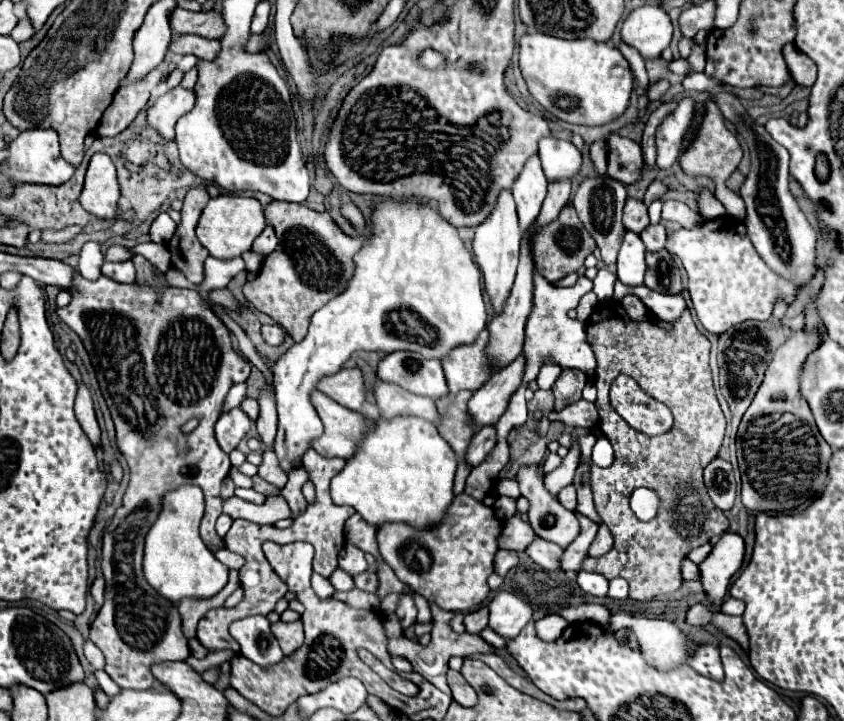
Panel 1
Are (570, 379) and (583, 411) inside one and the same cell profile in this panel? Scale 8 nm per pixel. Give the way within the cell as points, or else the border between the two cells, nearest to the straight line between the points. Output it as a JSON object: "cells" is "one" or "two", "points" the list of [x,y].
{"cells":"two","points":[[554,411],[561,412],[561,410],[563,410],[563,408],[565,408],[565,406],[569,403],[578,402],[580,399],[582,399]]}

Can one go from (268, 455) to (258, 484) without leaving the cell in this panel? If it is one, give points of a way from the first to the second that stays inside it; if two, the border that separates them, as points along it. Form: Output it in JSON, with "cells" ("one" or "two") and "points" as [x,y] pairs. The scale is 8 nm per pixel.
{"cells":"two","points":[[258,475],[263,480],[269,482],[269,484],[272,484],[273,486],[276,486],[278,489],[280,489]]}

